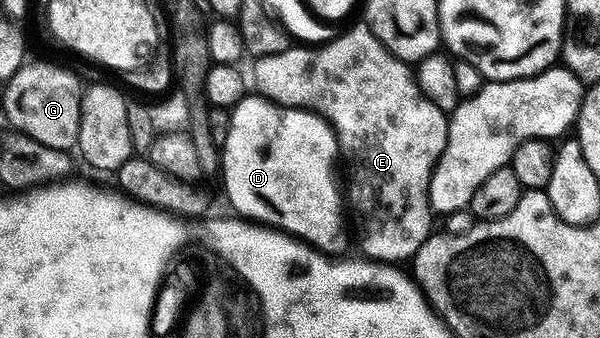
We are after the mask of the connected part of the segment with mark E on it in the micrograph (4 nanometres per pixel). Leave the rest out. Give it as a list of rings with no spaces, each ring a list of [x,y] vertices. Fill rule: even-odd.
[[[366,25],[351,27],[343,36],[331,38],[322,45],[292,45],[289,49],[285,49],[285,53],[273,53],[269,57],[258,57],[254,63],[254,90],[258,94],[262,95],[264,99],[271,100],[272,103],[280,103],[282,107],[300,107],[303,111],[314,111],[315,114],[326,119],[329,126],[335,130],[335,140],[339,143],[342,158],[344,160],[352,159],[355,162],[351,167],[351,195],[353,198],[359,199],[355,203],[355,227],[359,230],[359,247],[363,250],[360,252],[372,261],[392,265],[402,264],[404,262],[402,259],[410,260],[415,256],[417,249],[421,249],[424,241],[433,234],[433,227],[431,227],[433,212],[429,201],[429,187],[437,161],[445,149],[449,115],[448,112],[437,109],[437,105],[433,105],[433,101],[429,101],[429,97],[425,97],[425,93],[421,93],[414,70],[402,59],[396,57]]]

